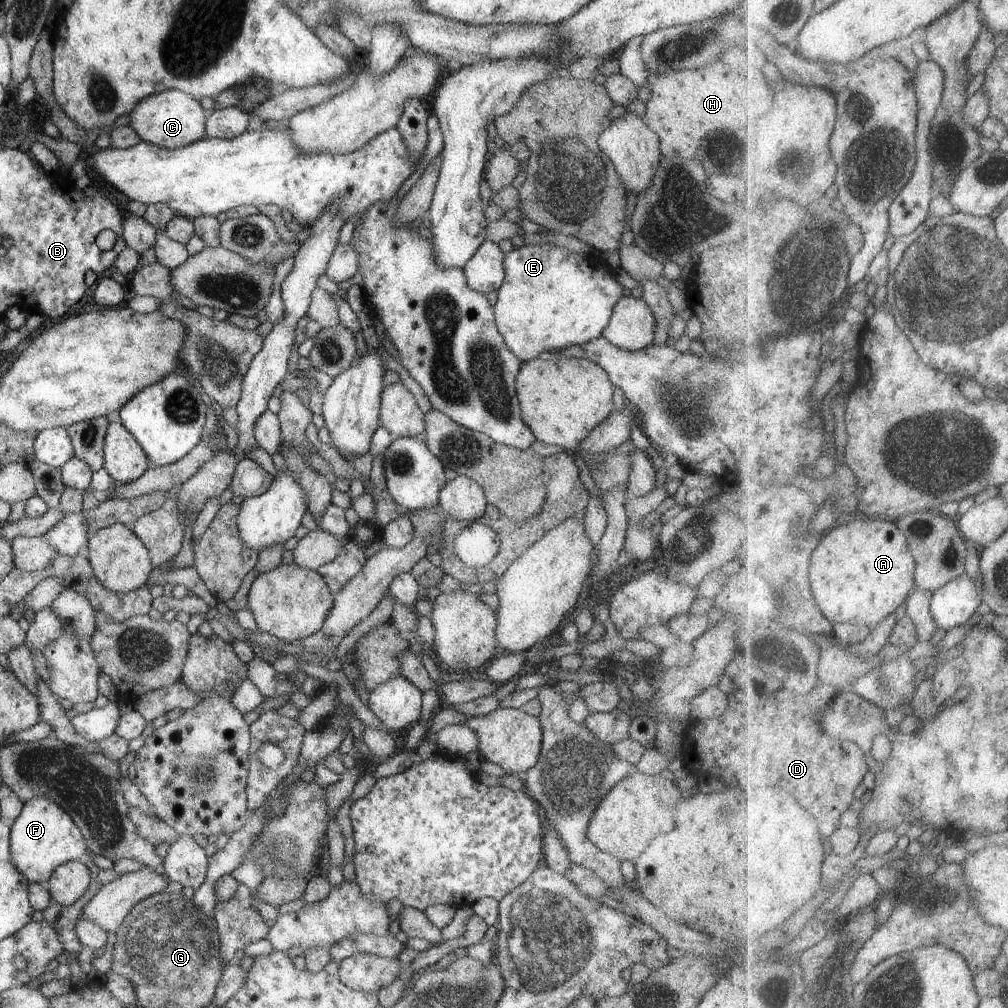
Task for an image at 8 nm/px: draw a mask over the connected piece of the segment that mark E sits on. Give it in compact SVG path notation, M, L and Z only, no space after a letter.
M559 245L523 246L505 254L505 277L494 304L495 323L506 346L522 361L542 353L558 353L566 347L581 345L601 337L609 323L614 305L622 296L622 285L606 268L588 263L586 256Z

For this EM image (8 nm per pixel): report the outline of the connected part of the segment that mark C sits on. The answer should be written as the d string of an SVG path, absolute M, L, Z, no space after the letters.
M166 89L164 92L156 93L143 98L133 109L130 126L141 140L165 149L181 149L196 141L206 138L205 124L208 112L202 108L199 100L192 98L188 93L178 89Z

